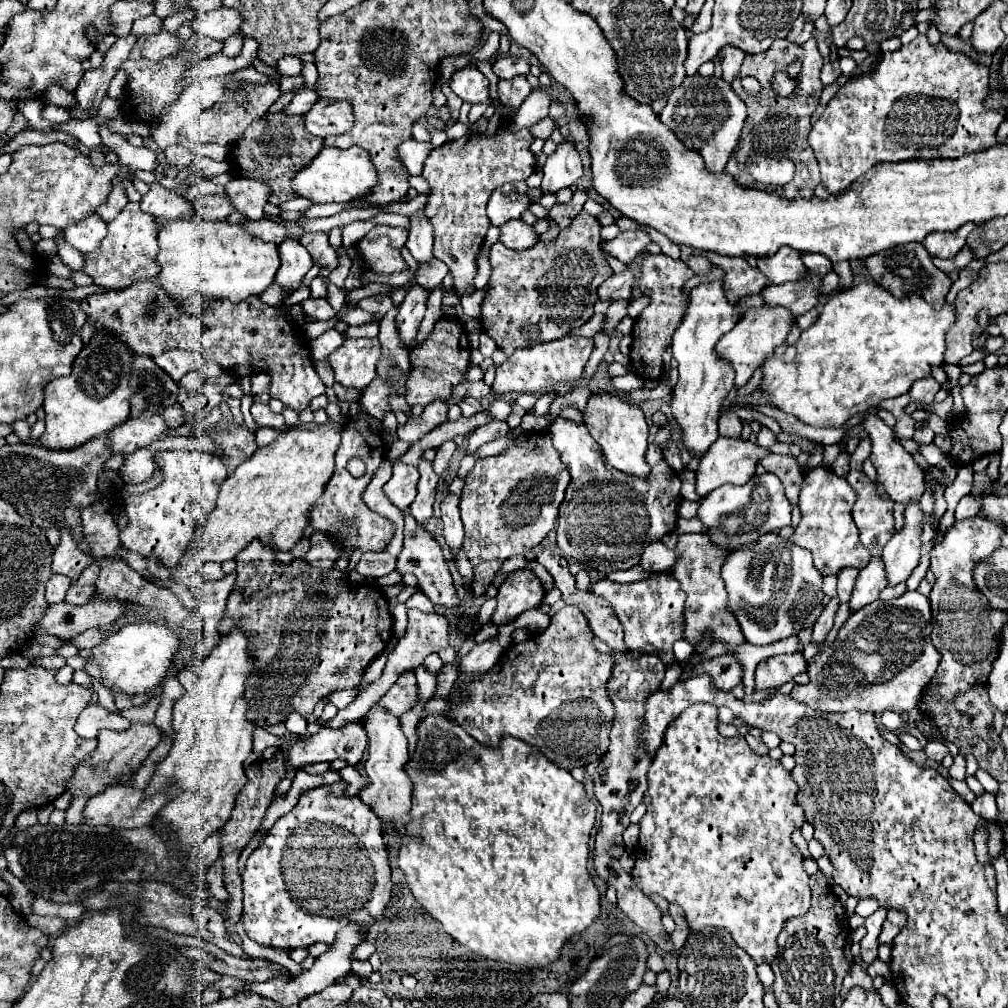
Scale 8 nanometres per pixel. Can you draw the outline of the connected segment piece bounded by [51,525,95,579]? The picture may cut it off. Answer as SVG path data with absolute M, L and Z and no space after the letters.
M61 525L59 533L61 533L61 541L55 547L55 551L53 551L53 565L51 565L51 569L55 573L65 573L67 577L77 579L81 575L81 571L85 567L89 567L95 559L89 557L87 553L79 551L79 547L77 547L77 543L73 539L71 527Z

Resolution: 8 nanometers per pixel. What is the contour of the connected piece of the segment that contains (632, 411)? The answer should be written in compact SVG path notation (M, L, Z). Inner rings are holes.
M599 393L599 395L591 395L585 415L583 415L583 421L589 429L589 433L593 435L593 439L601 445L609 465L613 465L615 469L619 469L627 475L635 475L635 477L649 475L651 469L645 459L649 427L647 427L643 411L639 407L635 407L627 401L621 401L609 393Z

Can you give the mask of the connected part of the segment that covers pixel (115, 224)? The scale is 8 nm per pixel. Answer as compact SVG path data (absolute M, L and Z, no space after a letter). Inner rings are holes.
M127 203L127 207L107 225L109 233L101 241L97 253L93 257L85 257L85 273L93 277L95 285L109 289L123 289L141 277L155 277L159 273L159 265L155 255L157 247L157 223L155 219L141 211L139 203Z

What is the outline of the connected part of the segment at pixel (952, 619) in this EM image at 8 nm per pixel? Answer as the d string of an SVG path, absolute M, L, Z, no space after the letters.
M971 517L955 521L939 543L931 549L931 571L937 581L929 595L933 609L933 645L941 653L941 665L931 681L939 687L943 705L951 701L957 691L967 691L975 683L985 683L993 657L997 657L999 631L1005 625L1005 613L989 607L985 595L981 595L973 581L973 565L993 553L1001 545L999 535L1003 533L1001 523L993 523L985 517Z

